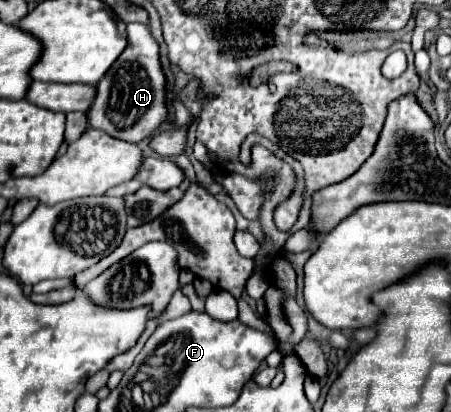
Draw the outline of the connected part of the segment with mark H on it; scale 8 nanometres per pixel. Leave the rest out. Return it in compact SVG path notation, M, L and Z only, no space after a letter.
M139 22L127 24L127 40L129 40L127 48L99 82L95 102L91 104L87 116L91 128L103 130L109 136L125 142L139 142L151 136L159 128L159 124L165 122L167 118L167 110L163 104L165 76L159 64L159 46L145 24Z

